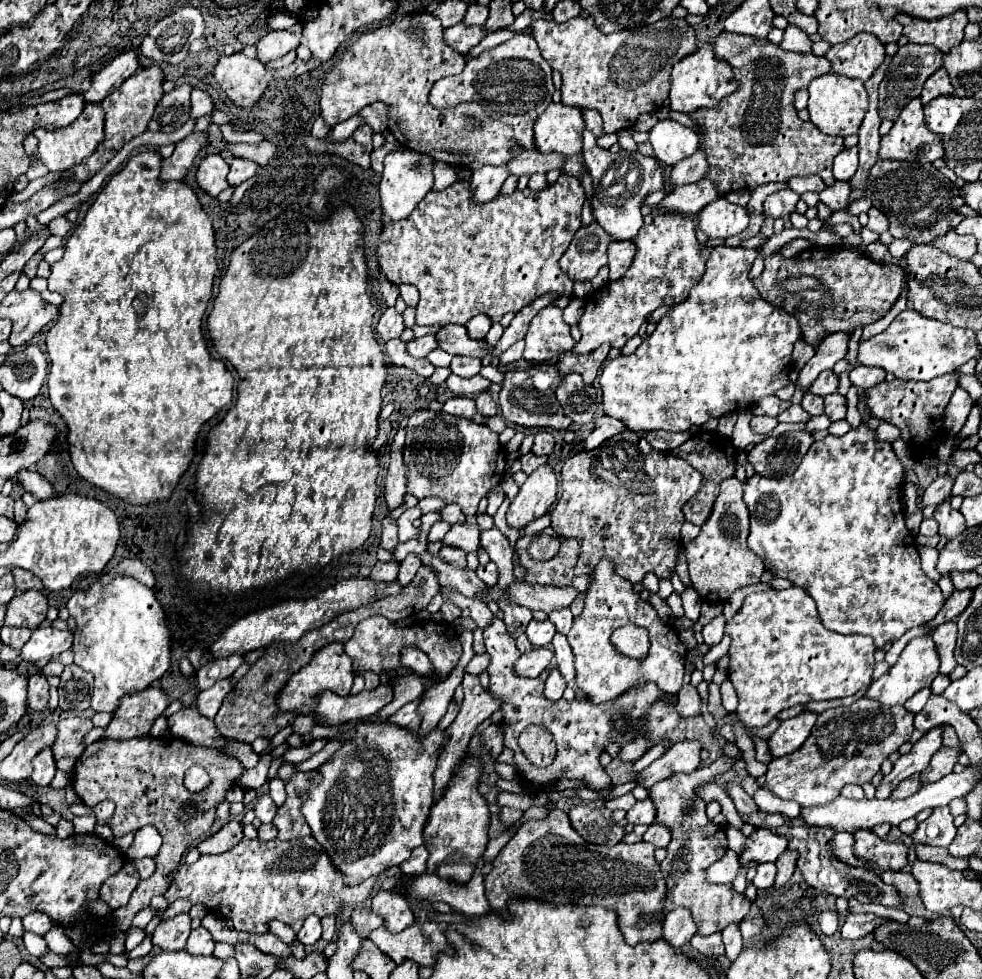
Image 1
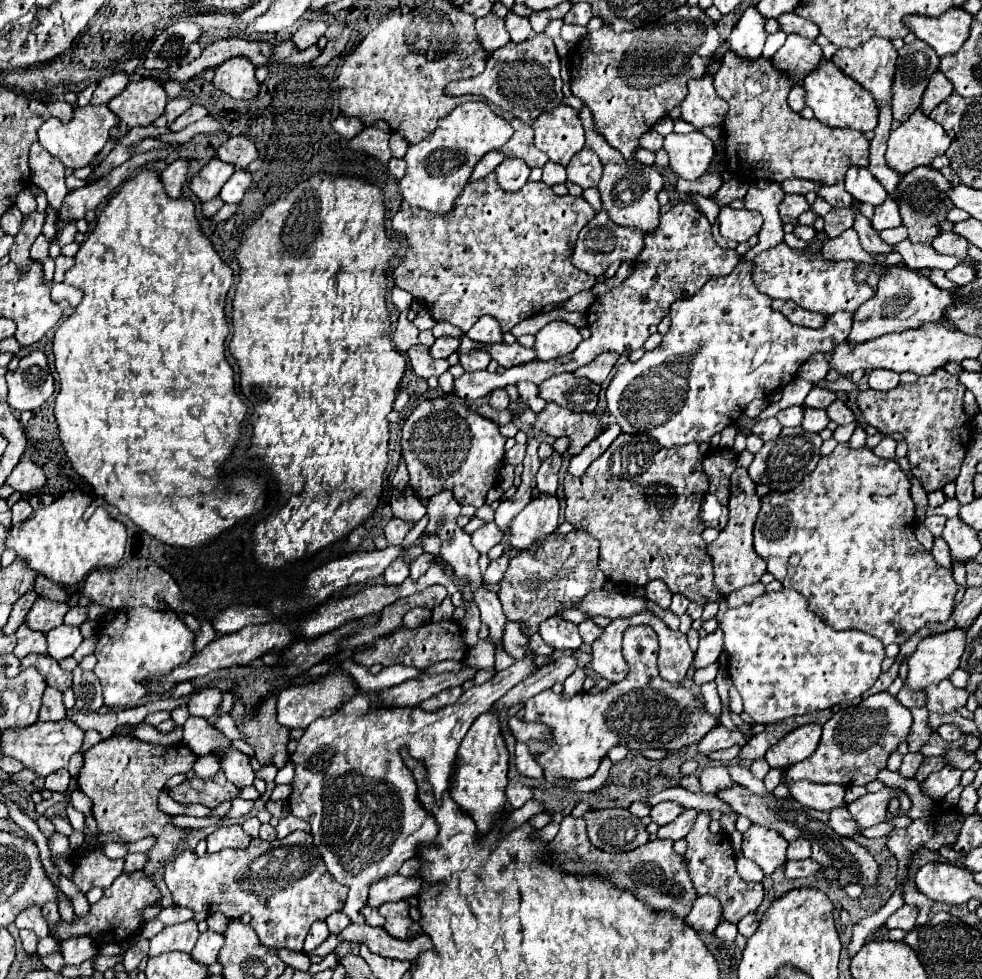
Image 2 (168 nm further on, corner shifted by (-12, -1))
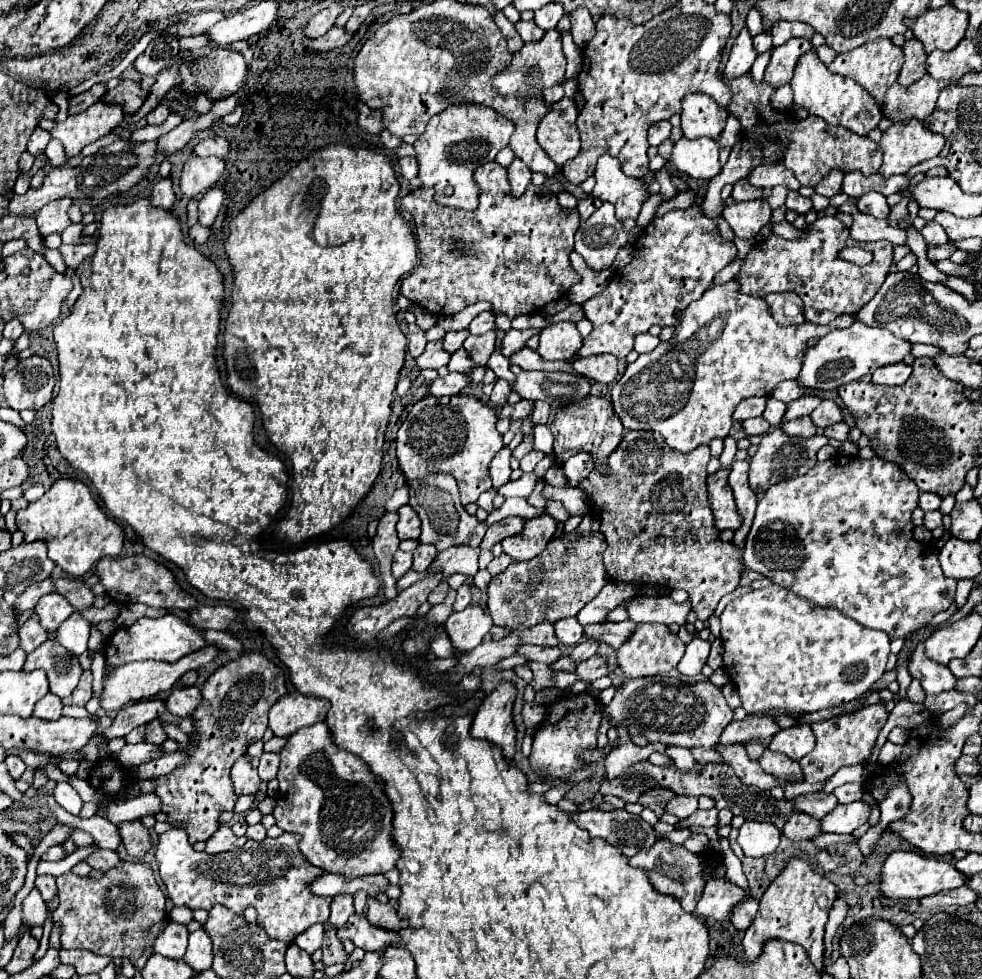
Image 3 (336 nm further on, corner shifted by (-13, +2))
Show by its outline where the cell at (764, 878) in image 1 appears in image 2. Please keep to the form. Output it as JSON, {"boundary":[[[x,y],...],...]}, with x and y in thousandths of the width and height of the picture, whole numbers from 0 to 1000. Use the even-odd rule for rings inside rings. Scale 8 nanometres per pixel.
{"boundary":[[[822,876],[822,878],[801,880],[797,887],[797,893],[799,893],[799,897],[822,897],[822,895],[830,895],[832,889],[834,889],[834,883],[828,880],[826,876]]]}

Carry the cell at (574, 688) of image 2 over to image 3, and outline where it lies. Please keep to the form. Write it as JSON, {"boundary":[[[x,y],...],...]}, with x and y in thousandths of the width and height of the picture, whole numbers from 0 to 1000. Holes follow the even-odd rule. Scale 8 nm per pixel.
{"boundary":[[[605,669],[593,677],[589,677],[587,681],[587,689],[591,689],[595,696],[605,696],[609,692],[615,692],[619,689],[619,679],[617,679],[617,673],[611,671],[611,669]]]}

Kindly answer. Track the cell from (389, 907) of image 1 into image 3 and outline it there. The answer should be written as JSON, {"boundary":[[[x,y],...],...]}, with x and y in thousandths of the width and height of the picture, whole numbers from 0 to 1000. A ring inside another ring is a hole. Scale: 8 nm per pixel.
{"boundary":[[[381,916],[375,918],[373,939],[375,939],[379,945],[387,945],[387,947],[397,949],[397,951],[407,951],[407,949],[409,949],[409,943],[407,943],[407,937],[405,937],[403,928],[401,928],[397,922],[387,922],[387,920],[381,918]]]}

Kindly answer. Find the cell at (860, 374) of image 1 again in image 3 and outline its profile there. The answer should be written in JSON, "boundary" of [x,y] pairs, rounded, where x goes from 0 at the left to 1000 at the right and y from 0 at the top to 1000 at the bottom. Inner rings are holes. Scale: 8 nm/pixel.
{"boundary":[[[910,371],[902,375],[894,375],[888,381],[888,391],[898,391],[898,393],[919,393],[927,385],[929,375],[923,371]]]}

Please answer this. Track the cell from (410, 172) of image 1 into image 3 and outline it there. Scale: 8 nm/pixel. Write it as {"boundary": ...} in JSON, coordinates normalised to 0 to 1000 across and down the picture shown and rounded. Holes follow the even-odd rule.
{"boundary":[[[460,107],[440,120],[434,134],[422,146],[428,171],[426,183],[432,191],[442,191],[444,207],[483,216],[487,211],[487,189],[481,179],[489,169],[505,162],[507,154],[517,148],[521,136],[523,126],[499,109]]]}

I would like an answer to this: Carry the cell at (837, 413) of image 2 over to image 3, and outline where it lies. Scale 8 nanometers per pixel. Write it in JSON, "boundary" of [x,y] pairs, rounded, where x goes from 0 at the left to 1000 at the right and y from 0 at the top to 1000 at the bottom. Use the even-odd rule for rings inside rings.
{"boundary":[[[839,408],[839,410],[829,418],[829,422],[825,422],[825,428],[827,428],[827,432],[829,432],[831,436],[841,438],[841,436],[857,430],[857,420],[853,418],[853,414],[851,414],[849,410]]]}

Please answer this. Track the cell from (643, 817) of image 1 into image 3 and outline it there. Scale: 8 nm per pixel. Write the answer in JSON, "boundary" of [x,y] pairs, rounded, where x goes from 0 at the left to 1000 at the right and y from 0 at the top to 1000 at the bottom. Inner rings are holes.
{"boundary":[[[703,812],[686,814],[686,816],[678,822],[678,830],[688,832],[690,837],[699,837],[699,835],[703,835],[709,826],[711,826],[711,816],[709,816],[709,814],[703,814]]]}

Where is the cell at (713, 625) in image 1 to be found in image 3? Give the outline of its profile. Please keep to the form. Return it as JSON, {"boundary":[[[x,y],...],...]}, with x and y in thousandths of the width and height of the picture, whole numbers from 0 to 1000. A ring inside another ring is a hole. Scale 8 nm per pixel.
{"boundary":[[[707,651],[701,659],[699,659],[699,667],[695,671],[695,675],[690,677],[690,685],[695,689],[711,689],[713,683],[719,679],[719,673],[721,673],[721,667],[723,667],[723,657],[721,655],[715,655],[711,651]]]}

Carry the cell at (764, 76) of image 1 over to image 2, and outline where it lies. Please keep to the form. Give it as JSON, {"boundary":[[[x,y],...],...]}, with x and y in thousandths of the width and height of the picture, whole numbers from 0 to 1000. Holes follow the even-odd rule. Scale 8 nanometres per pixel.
{"boundary":[[[746,53],[736,57],[734,69],[727,78],[727,89],[736,100],[742,104],[742,114],[734,127],[738,139],[738,159],[740,172],[748,180],[763,180],[763,186],[769,184],[785,184],[797,186],[801,182],[820,182],[832,184],[836,188],[852,188],[860,184],[860,176],[865,170],[883,170],[885,168],[885,143],[867,131],[844,131],[834,123],[820,123],[816,116],[808,114],[801,106],[801,98],[808,88],[816,84],[808,82],[801,74],[791,72],[787,63],[781,59],[771,61],[751,61]]]}

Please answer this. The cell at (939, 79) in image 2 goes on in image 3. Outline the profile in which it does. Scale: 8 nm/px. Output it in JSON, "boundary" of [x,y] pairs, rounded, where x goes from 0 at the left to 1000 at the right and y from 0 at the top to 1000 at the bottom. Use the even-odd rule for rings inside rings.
{"boundary":[[[945,75],[927,89],[910,85],[900,99],[898,115],[910,126],[923,126],[927,122],[941,124],[953,109],[957,87]]]}

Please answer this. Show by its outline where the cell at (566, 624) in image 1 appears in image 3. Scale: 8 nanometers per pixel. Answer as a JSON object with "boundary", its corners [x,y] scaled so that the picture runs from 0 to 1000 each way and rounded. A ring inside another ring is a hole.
{"boundary":[[[637,632],[633,636],[609,636],[609,638],[599,638],[595,640],[597,651],[609,651],[611,655],[623,659],[625,663],[629,663],[629,659],[635,659],[635,655],[642,651],[642,647],[646,647],[648,636]]]}

